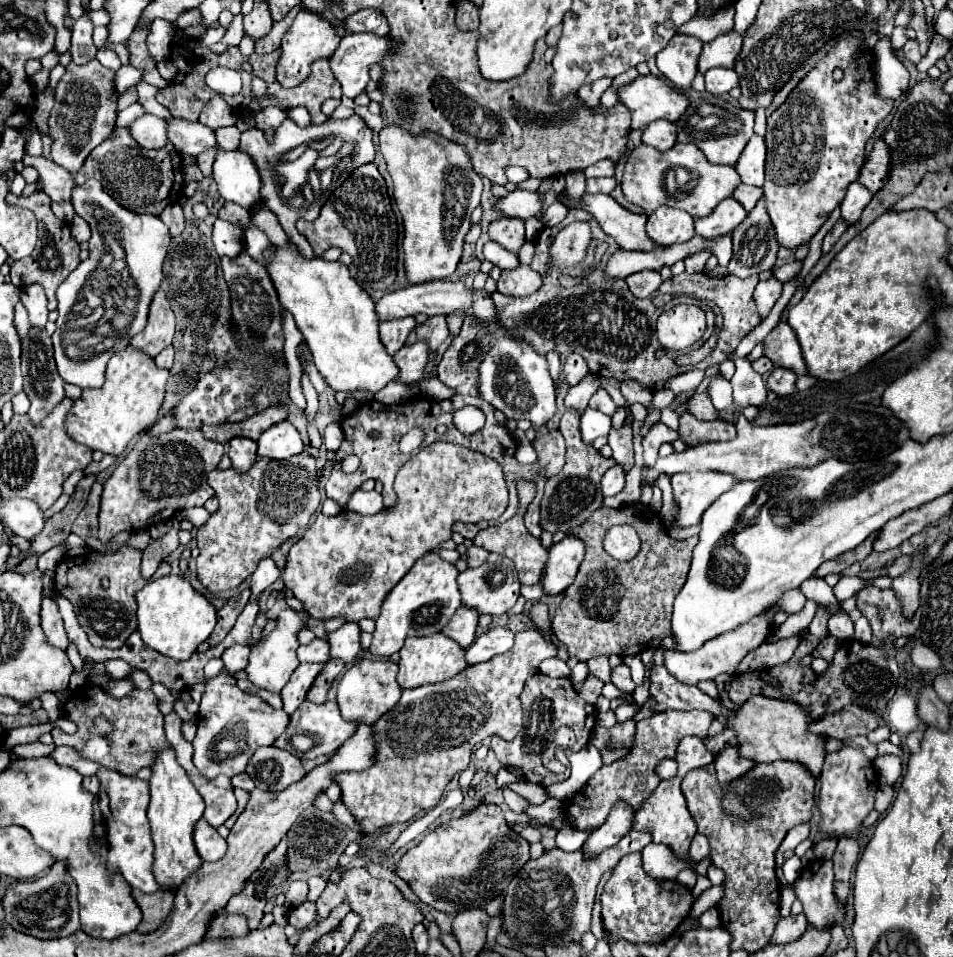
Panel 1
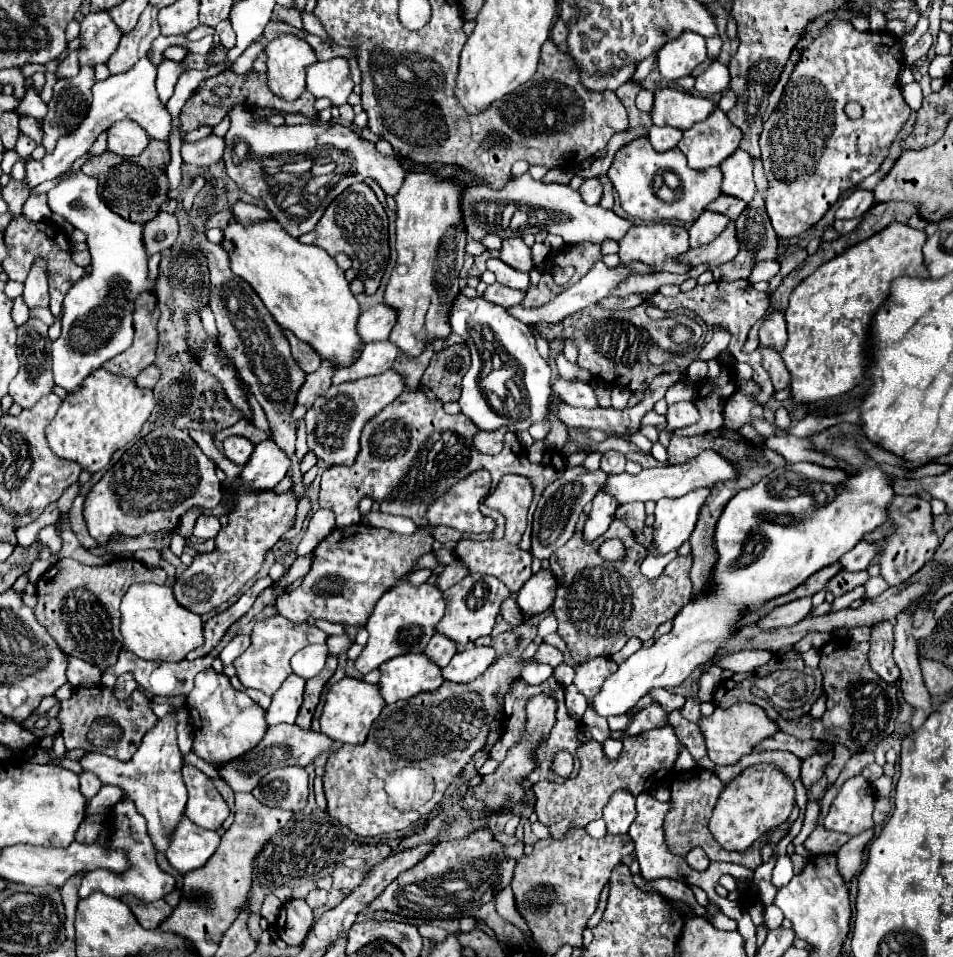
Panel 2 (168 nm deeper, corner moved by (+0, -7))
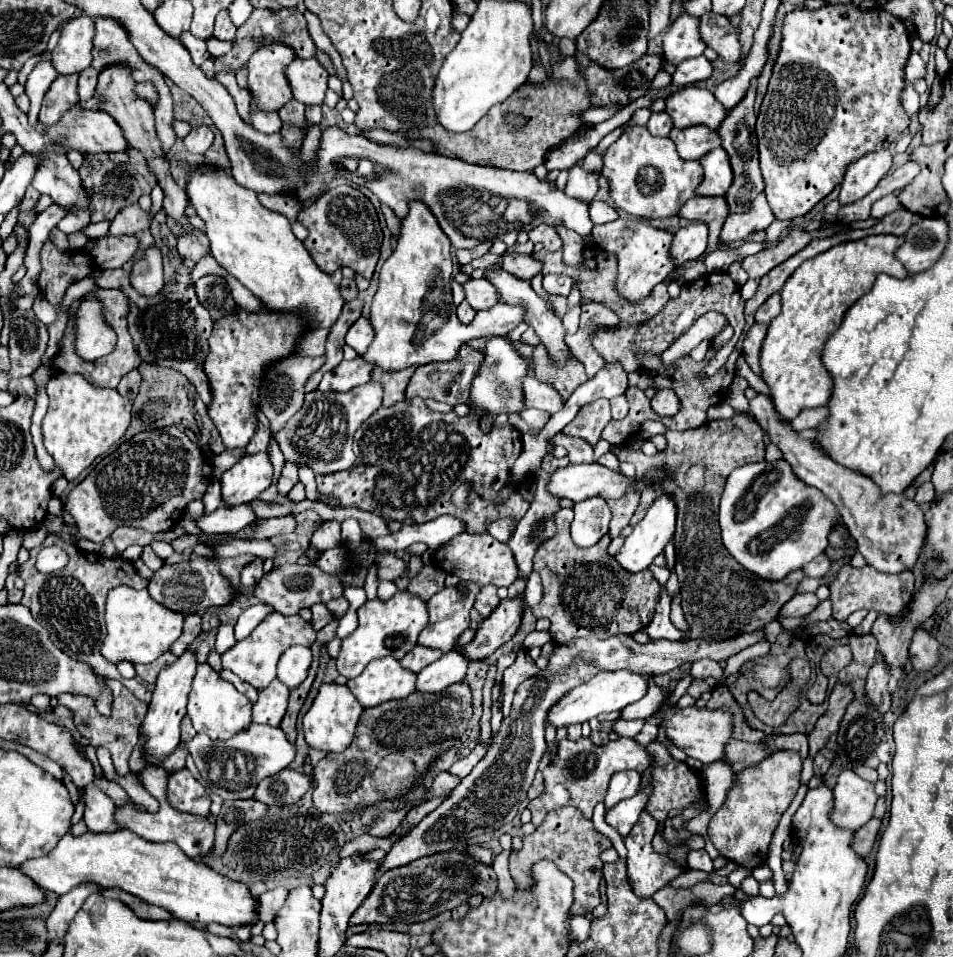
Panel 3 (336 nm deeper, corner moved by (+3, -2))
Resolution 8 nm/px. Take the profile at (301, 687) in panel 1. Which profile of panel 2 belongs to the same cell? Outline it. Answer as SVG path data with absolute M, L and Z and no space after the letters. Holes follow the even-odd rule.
M295 674L287 676L287 680L277 690L277 694L273 694L273 702L271 702L269 710L265 712L267 726L295 722L299 706L303 702L303 686L305 686L303 678L299 678Z

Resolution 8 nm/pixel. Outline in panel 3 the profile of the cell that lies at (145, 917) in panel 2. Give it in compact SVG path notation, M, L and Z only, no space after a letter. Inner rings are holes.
M104 889L102 891L104 897L112 897L112 899L120 899L122 903L126 903L140 919L152 919L152 921L158 921L158 919L170 919L172 913L168 913L166 909L160 909L156 905L148 905L146 901L140 901L138 897L130 895L130 893L124 893L122 889Z

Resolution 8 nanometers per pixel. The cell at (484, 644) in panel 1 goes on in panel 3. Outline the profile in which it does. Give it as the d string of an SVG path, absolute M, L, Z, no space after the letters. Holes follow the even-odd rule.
M452 649L444 657L440 657L438 661L434 661L432 665L424 667L418 673L416 689L422 693L438 693L450 687L452 683L462 681L466 677L468 665L470 665L470 659L464 653Z

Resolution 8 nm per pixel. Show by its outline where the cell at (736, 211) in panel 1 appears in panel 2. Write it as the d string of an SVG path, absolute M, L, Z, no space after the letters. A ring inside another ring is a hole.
M703 212L693 222L693 226L689 228L689 244L691 244L691 248L697 248L697 246L713 242L723 232L723 226L727 222L729 222L729 218L723 218L721 214Z

